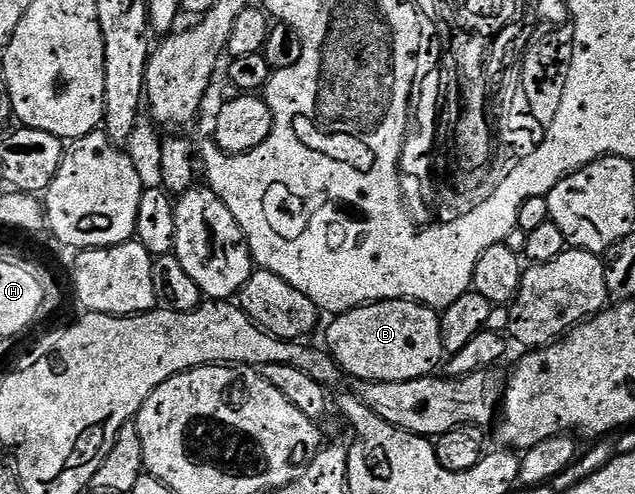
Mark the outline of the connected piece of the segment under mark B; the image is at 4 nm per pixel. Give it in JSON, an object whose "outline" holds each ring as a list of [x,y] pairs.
{"outline":[[[388,299],[384,303],[365,303],[353,311],[342,311],[328,327],[326,350],[341,372],[352,379],[364,379],[368,383],[389,383],[390,381],[414,381],[427,379],[432,371],[445,358],[440,332],[440,316],[431,307],[423,303],[412,303],[408,299]]]}

